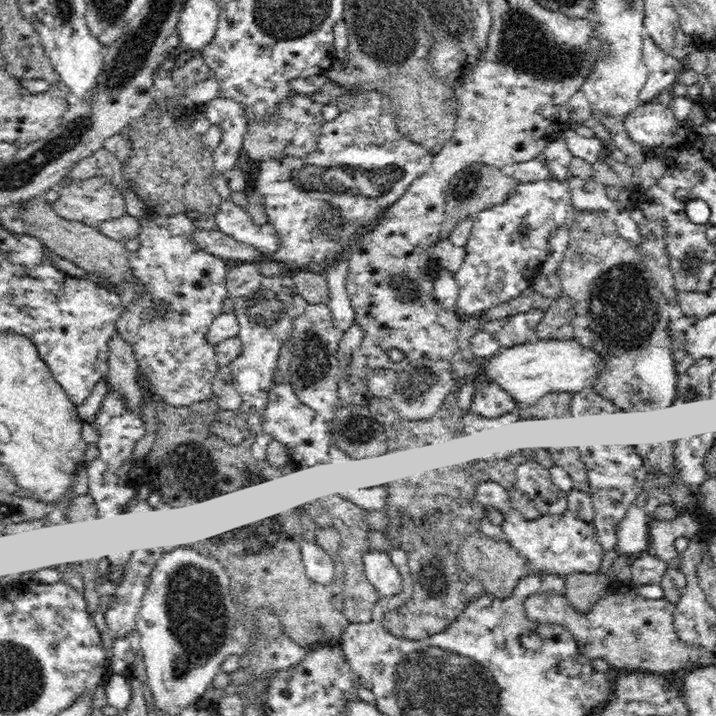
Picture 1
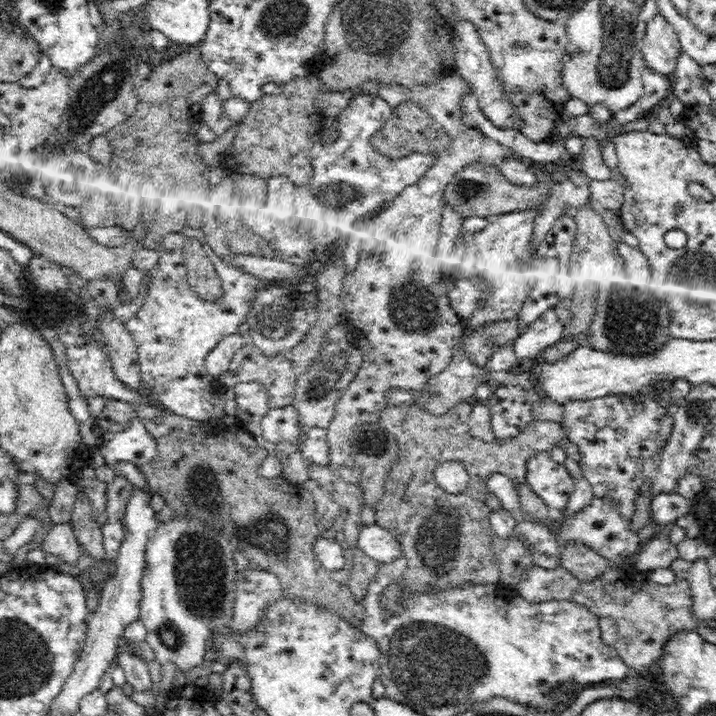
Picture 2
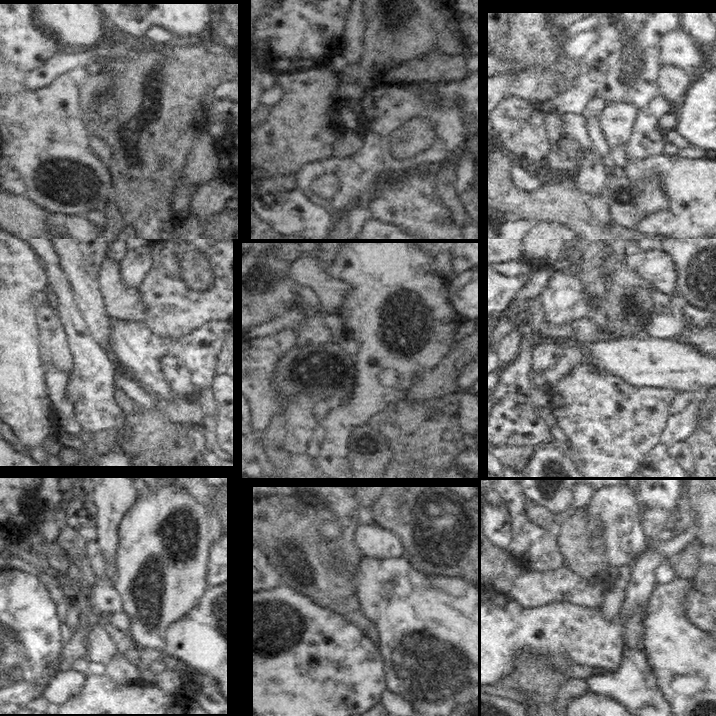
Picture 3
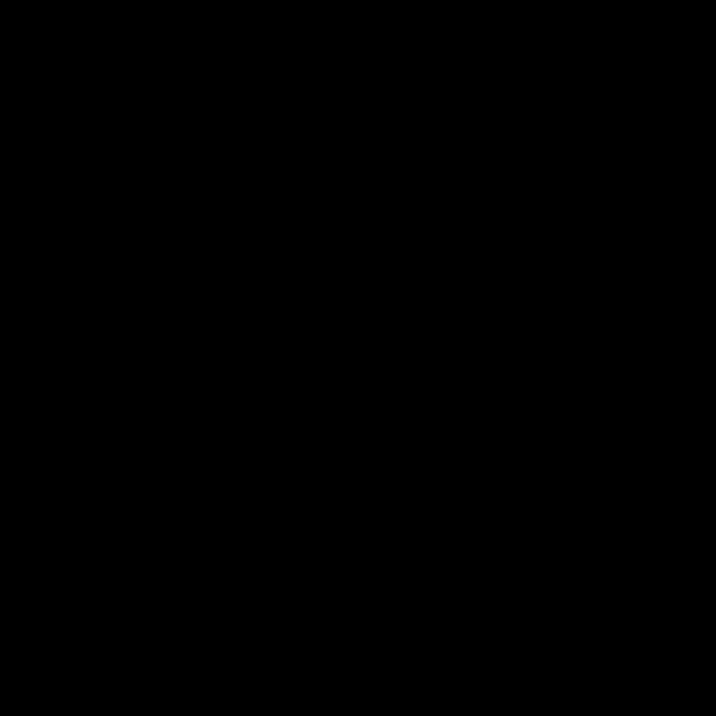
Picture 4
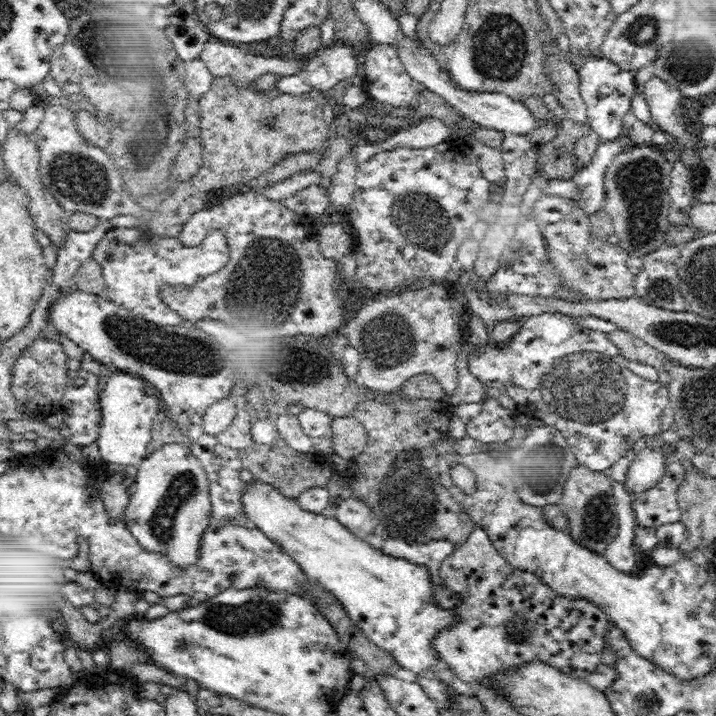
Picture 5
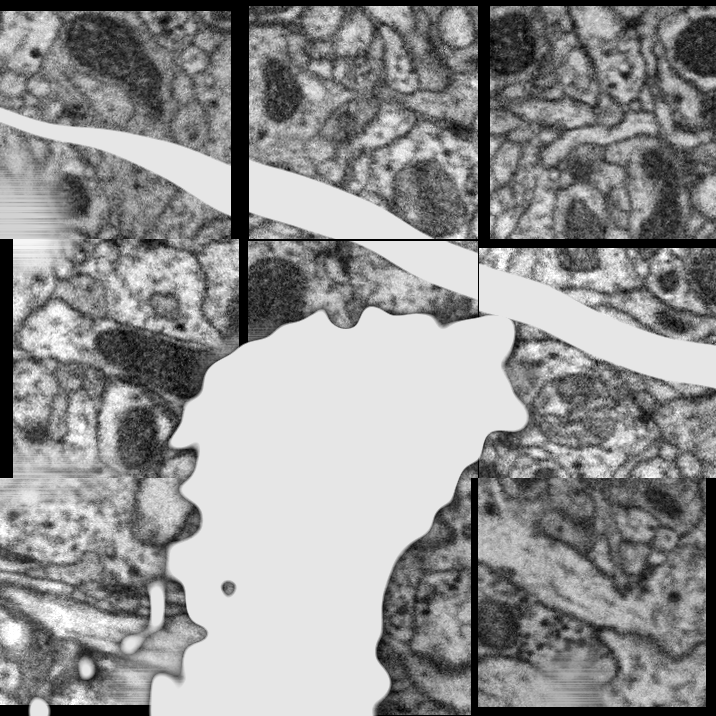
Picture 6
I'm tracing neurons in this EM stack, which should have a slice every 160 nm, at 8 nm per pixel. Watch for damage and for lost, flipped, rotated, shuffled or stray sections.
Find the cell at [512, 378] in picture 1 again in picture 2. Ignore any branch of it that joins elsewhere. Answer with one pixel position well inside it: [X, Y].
[587, 373]

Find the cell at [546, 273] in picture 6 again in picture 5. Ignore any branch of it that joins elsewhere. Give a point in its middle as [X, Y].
[595, 270]

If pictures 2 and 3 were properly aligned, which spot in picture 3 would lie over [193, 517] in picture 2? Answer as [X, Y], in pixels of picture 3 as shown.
[174, 514]

